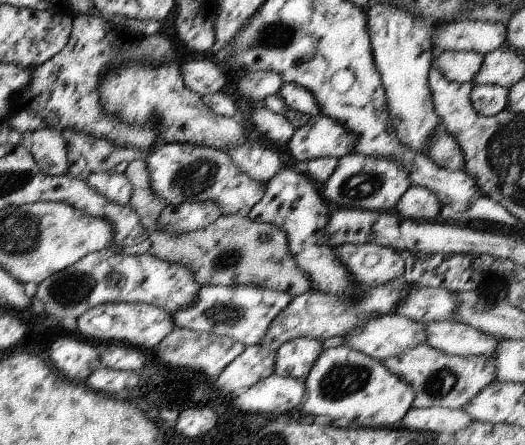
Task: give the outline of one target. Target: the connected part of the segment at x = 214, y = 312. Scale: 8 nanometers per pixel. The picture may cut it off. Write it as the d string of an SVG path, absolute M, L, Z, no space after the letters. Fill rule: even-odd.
M200 285L196 293L196 301L192 305L184 305L170 313L172 325L188 328L193 332L214 333L214 335L230 337L245 346L253 346L264 337L272 319L282 312L290 303L288 293L262 288L258 285Z

